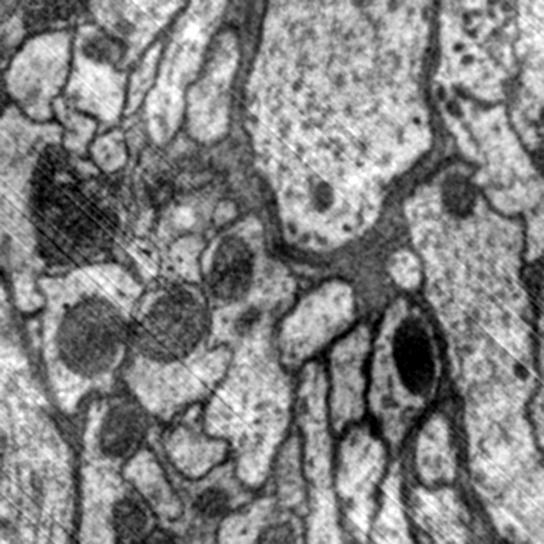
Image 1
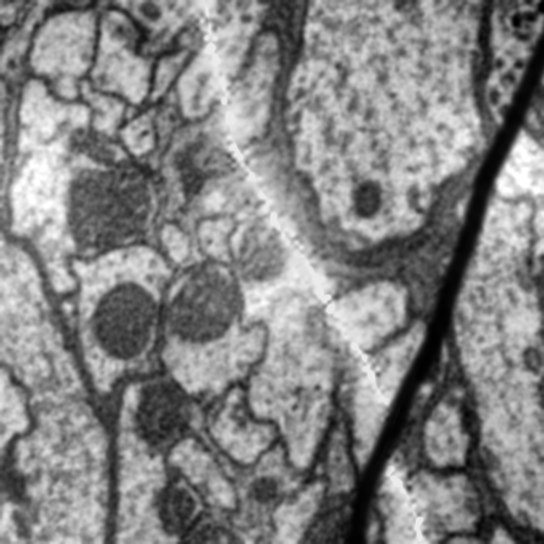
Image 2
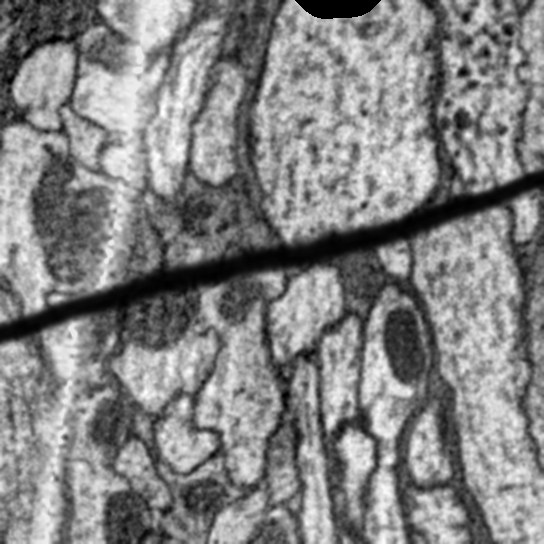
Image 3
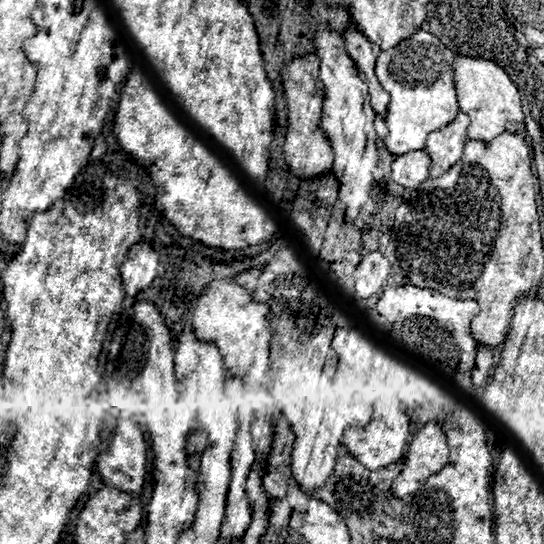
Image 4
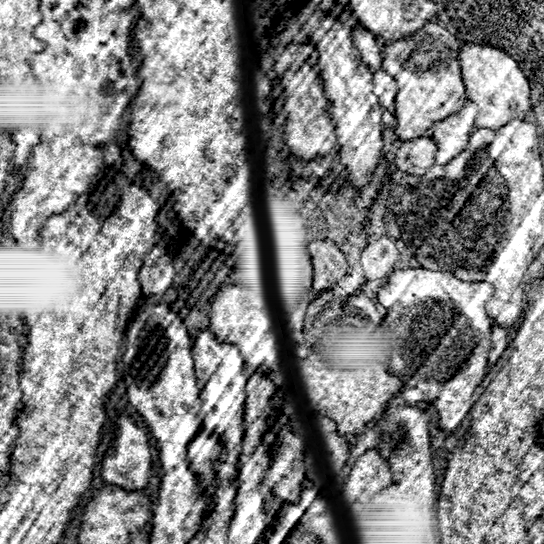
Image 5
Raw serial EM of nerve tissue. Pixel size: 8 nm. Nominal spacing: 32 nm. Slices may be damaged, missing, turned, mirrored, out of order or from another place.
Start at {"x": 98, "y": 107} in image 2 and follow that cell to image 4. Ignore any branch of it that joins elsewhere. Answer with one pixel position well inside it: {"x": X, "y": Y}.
{"x": 446, "y": 147}

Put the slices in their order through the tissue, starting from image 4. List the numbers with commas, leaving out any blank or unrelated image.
4, 5, 3, 1, 2

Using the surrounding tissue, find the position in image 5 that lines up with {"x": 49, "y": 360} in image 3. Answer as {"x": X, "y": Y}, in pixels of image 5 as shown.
{"x": 472, "y": 395}

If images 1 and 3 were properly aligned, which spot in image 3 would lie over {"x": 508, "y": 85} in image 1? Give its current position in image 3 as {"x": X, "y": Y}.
{"x": 512, "y": 112}

